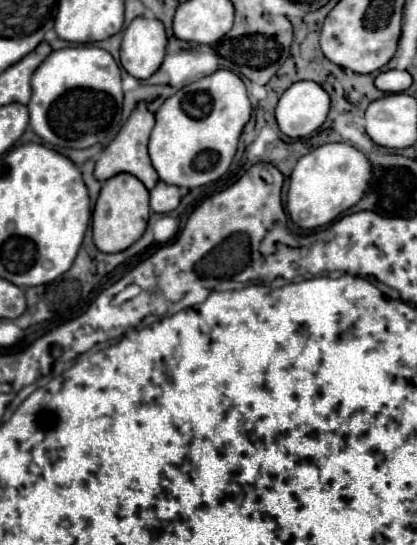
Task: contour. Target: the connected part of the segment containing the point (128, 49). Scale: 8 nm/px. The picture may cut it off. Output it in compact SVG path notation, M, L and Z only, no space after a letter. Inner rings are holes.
M136 17L122 37L120 63L136 79L148 79L164 59L166 31L162 21Z

